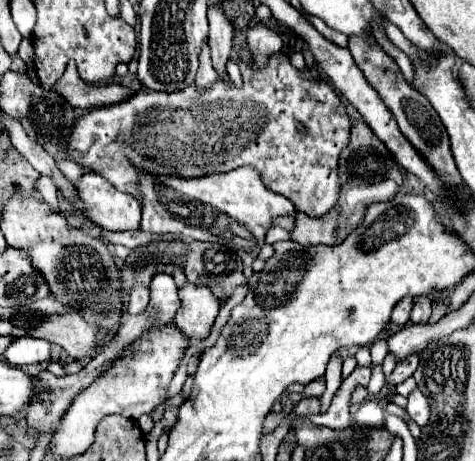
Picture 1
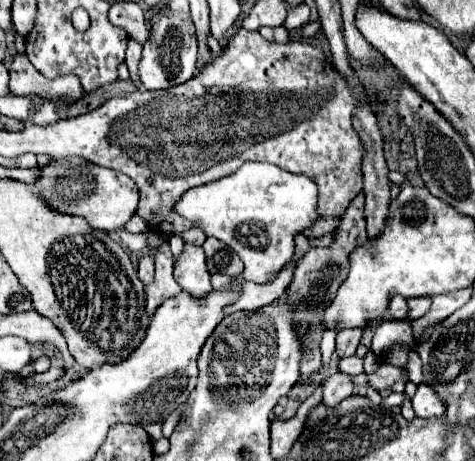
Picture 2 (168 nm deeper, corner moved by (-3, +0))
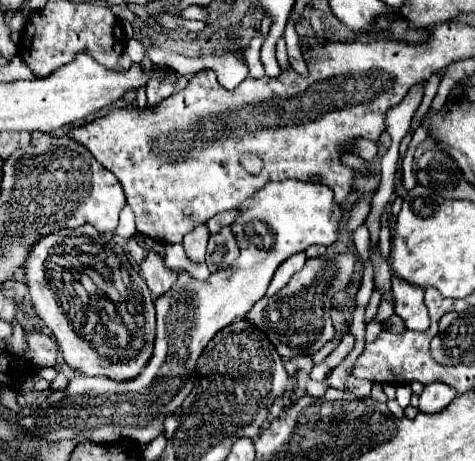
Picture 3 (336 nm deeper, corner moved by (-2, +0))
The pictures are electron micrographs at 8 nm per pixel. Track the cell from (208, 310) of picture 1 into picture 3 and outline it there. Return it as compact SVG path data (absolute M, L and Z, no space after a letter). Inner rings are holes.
M201 223L201 225L197 225L191 233L187 233L185 239L183 239L183 247L185 247L187 257L189 257L191 261L195 261L195 263L205 261L207 241L209 241L209 231L207 231L205 223Z

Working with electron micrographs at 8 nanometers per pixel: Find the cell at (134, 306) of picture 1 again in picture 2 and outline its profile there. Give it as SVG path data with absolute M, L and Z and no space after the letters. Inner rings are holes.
M152 255L140 257L140 261L138 261L138 277L142 279L142 283L148 285L152 281L152 275L154 275L154 259L152 259Z

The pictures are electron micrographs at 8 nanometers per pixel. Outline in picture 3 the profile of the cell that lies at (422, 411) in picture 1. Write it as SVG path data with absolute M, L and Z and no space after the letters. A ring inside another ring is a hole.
M429 383L425 385L423 393L419 395L419 411L421 413L439 413L443 411L453 399L457 397L457 391L445 383Z

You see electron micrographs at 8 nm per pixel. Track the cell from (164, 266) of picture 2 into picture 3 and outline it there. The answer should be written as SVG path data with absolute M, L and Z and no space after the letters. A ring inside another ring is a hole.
M149 251L145 261L141 263L141 275L147 287L151 289L153 297L157 299L157 295L165 295L175 285L179 273L169 269L165 265L165 259L157 251Z

